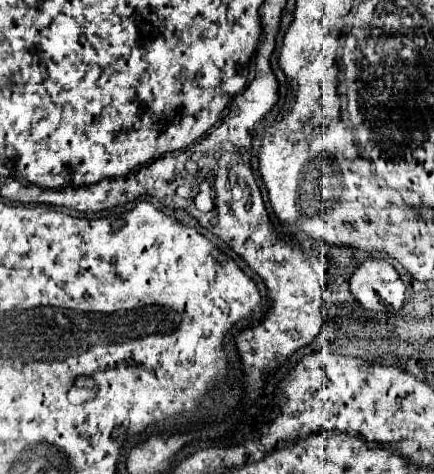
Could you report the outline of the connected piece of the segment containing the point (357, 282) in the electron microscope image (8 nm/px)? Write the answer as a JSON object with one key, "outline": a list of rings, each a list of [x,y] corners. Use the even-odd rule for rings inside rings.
{"outline":[[[364,261],[352,273],[352,295],[370,311],[400,311],[406,287],[388,261]]]}

